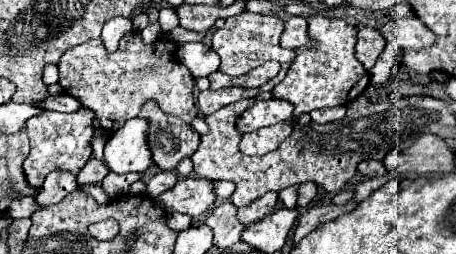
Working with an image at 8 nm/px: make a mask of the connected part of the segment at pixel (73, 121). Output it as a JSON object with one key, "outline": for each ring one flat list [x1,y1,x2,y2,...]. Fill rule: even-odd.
{"outline":[[89,108,77,110,73,114,61,112,43,112,27,120,27,132,31,140,31,154,27,156,23,168,31,186,41,188,45,176,59,168,69,172,79,172,91,156,91,136,93,136,93,118,95,114]]}

